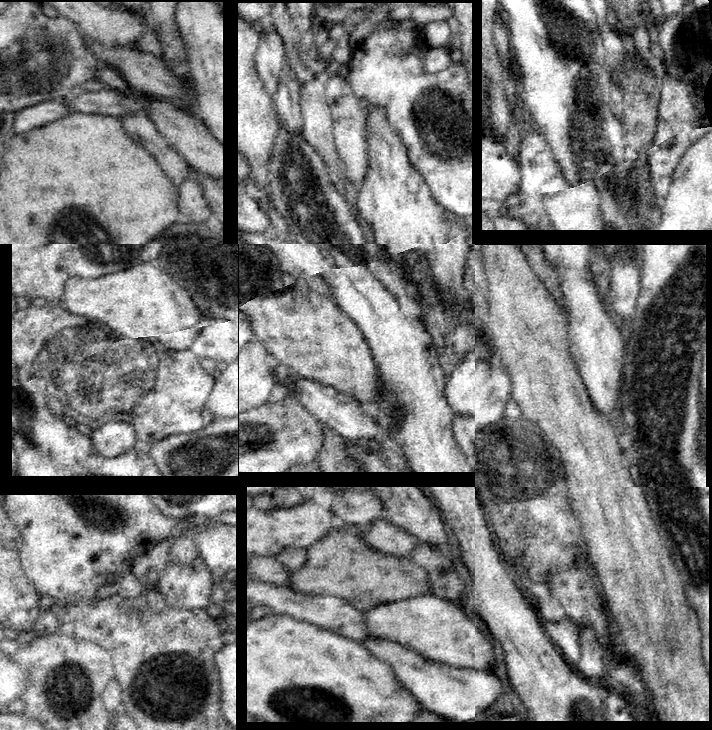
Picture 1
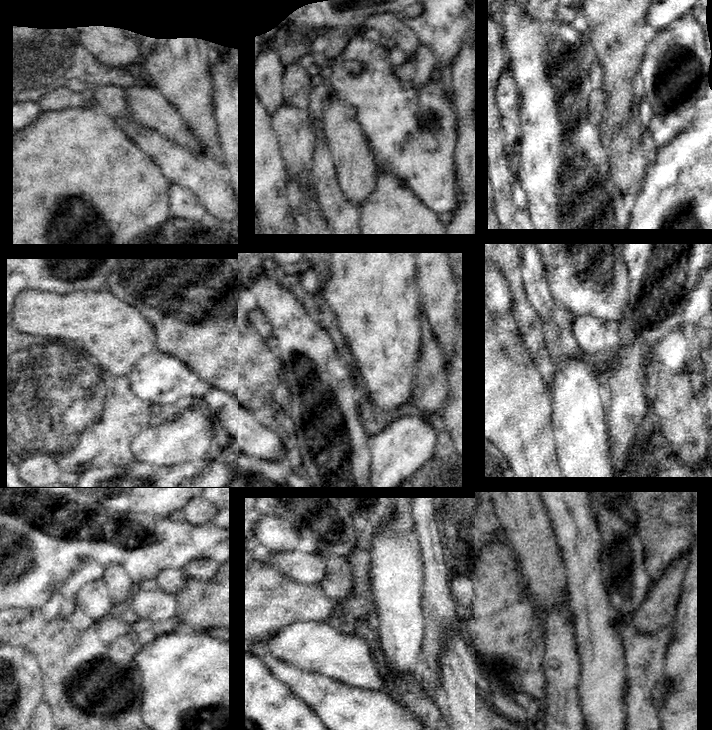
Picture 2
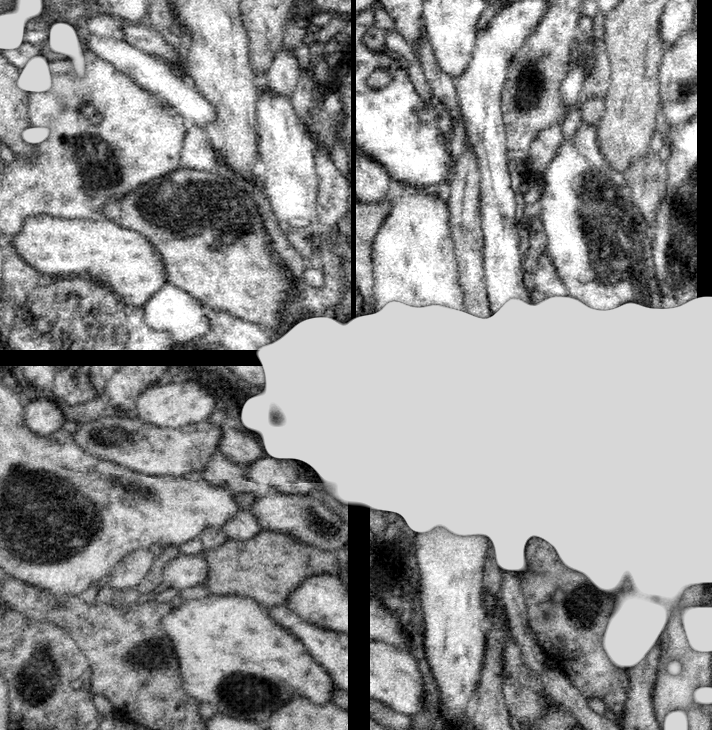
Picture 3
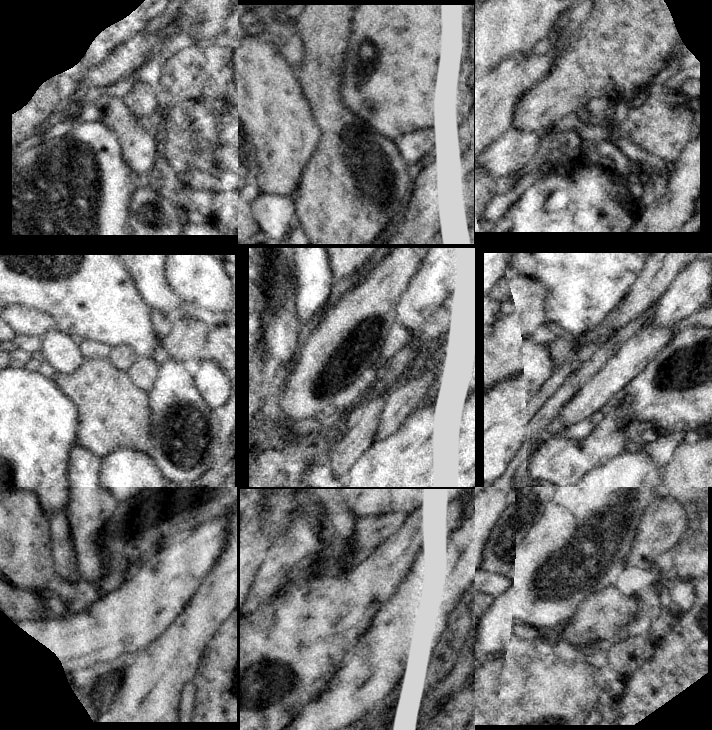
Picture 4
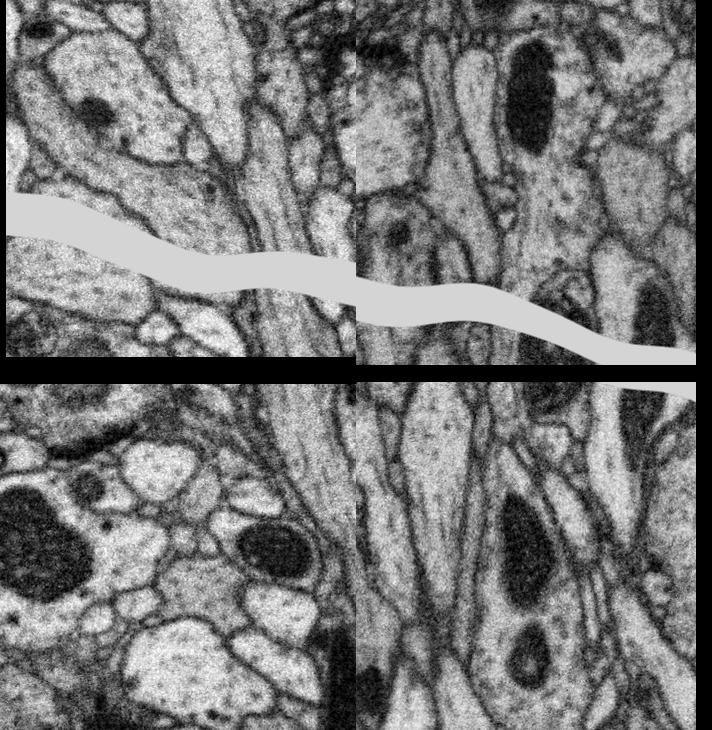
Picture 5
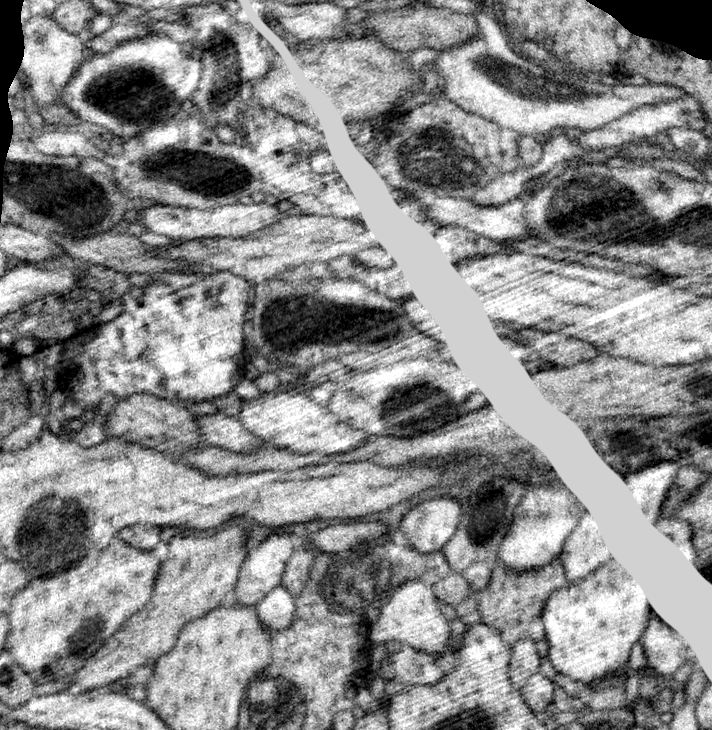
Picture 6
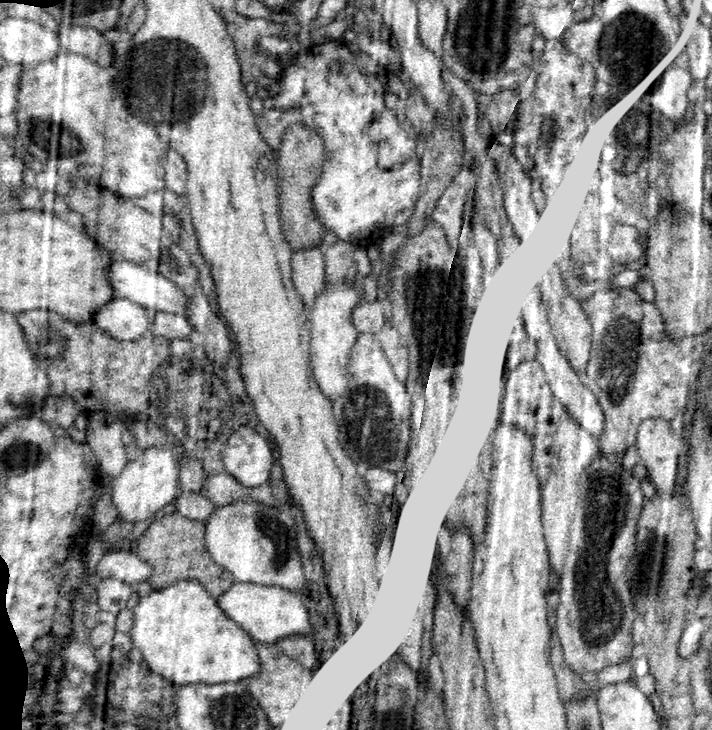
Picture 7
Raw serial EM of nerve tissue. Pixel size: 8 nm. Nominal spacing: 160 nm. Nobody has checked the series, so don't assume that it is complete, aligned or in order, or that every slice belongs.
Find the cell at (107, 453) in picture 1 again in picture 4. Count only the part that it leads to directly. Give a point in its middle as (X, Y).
(138, 147)

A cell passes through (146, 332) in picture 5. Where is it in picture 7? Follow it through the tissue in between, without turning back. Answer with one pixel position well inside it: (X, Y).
(122, 320)

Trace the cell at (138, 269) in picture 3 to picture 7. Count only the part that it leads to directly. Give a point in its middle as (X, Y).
(35, 260)

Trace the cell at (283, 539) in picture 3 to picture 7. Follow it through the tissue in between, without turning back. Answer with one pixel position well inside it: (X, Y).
(178, 549)

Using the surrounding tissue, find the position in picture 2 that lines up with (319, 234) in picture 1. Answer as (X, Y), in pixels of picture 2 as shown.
(312, 229)

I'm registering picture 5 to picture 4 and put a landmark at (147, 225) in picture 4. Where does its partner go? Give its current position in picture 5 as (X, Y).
(108, 488)

